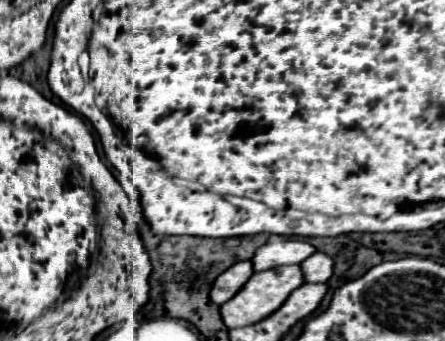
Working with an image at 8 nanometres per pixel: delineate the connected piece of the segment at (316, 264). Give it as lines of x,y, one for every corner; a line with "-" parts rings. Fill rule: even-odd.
317,252
313,254
313,258
303,262
301,266
303,266
303,272
307,274
307,282
327,282
333,276
335,262
331,256

